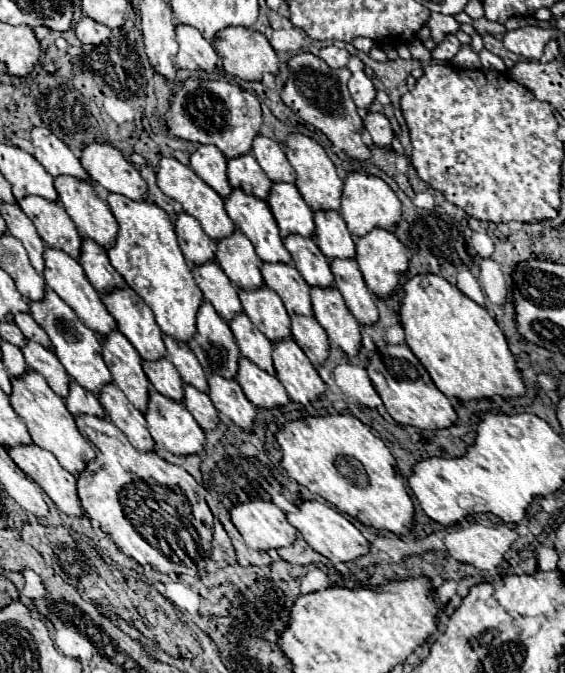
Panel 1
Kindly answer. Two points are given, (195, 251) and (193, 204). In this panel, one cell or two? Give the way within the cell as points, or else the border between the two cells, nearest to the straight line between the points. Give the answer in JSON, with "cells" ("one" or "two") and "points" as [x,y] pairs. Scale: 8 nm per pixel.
{"cells":"two","points":[[180,209],[196,218],[203,227],[205,234],[211,240],[216,241]]}

